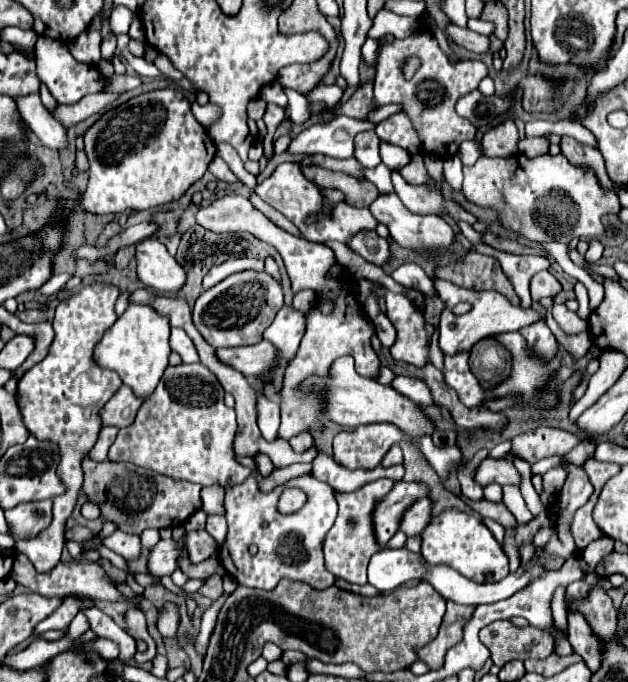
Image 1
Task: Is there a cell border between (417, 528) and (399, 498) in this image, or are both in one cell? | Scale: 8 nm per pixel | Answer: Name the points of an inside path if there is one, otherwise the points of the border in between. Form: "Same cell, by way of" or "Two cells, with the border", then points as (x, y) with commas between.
Two cells, with the border (399, 530), (399, 518), (402, 518), (403, 510), (406, 510), (407, 506), (410, 506), (411, 502), (416, 501), (416, 499), (422, 497), (426, 498)

